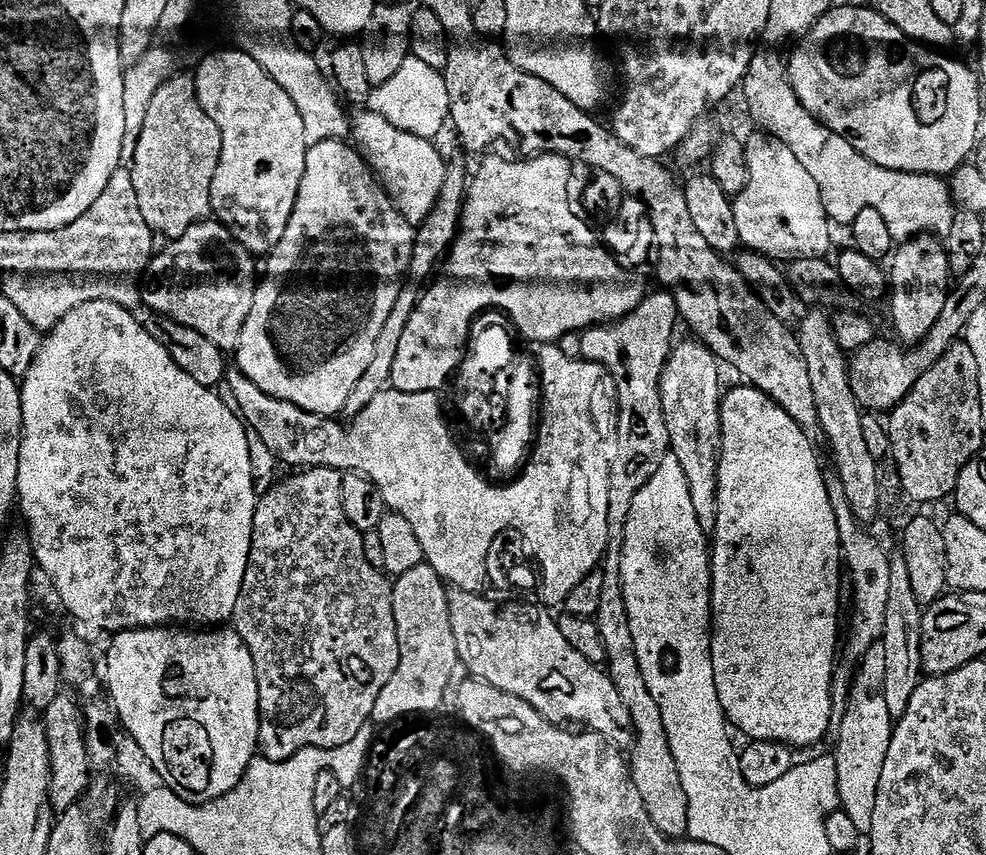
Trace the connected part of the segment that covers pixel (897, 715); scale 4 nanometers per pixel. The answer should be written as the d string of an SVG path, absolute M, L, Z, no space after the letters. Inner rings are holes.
M896 554L890 560L890 595L887 598L885 632L882 639L886 650L886 706L893 722L902 719L914 690L918 690L926 673L922 666L922 622L925 609L914 598L914 586L910 582L910 569L906 558Z

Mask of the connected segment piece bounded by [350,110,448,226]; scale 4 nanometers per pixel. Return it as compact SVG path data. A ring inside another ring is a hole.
M367 110L357 112L360 113L351 117L350 136L358 145L360 155L367 160L368 167L376 173L380 184L387 190L389 198L402 214L402 218L406 218L406 222L410 222L414 226L426 222L430 218L430 210L434 210L434 206L438 202L438 194L442 194L442 182L446 182L448 173L448 164L440 157L439 150L435 148L437 145L431 140L423 140L414 134L406 134L406 130L398 130L398 126L390 126L390 122L386 122L386 118L382 118L382 114Z

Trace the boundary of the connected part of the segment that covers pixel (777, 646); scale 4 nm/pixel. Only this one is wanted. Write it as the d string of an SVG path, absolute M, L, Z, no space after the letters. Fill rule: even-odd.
M740 386L744 388L736 388L732 393L725 395L720 401L720 473L718 474L718 522L716 523L716 531L710 540L710 559L712 561L712 661L714 662L714 686L718 686L718 702L722 702L722 710L724 717L728 720L729 725L733 729L736 728L740 732L745 732L749 737L749 741L755 742L758 740L769 740L770 742L778 742L786 744L793 750L799 748L812 748L824 735L828 732L828 727L833 727L834 719L832 716L831 704L831 686L832 676L836 672L838 659L838 641L842 636L842 626L840 630L840 568L842 572L842 555L839 542L838 525L835 521L834 509L830 504L830 497L827 494L826 484L823 481L824 468L820 460L816 457L816 452L812 449L813 441L804 431L798 426L798 422L794 422L794 418L790 418L790 414L786 414L786 410L782 410L782 406L778 406L773 400L766 395L765 392L759 392L758 389L751 386Z

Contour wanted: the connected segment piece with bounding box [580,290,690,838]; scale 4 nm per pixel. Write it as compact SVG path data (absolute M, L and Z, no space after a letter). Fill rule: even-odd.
M659 290L645 295L644 300L630 314L610 324L598 324L580 333L582 357L593 360L607 368L616 383L616 397L620 403L620 425L618 426L618 454L611 464L610 505L607 515L608 542L602 561L603 588L599 614L596 617L602 642L606 642L606 671L622 694L622 700L630 710L634 722L636 739L630 749L632 781L642 794L642 802L650 814L650 822L669 838L688 836L690 806L686 802L686 789L678 774L678 762L670 750L669 736L663 725L662 710L650 694L649 687L638 666L637 651L630 631L629 614L626 612L624 583L621 576L622 546L626 518L634 502L634 494L654 478L662 458L670 455L666 434L666 414L662 414L660 383L668 355L672 353L676 336L676 324L680 311L671 291Z

